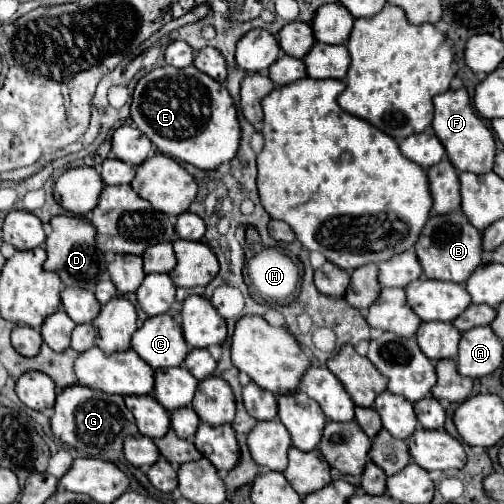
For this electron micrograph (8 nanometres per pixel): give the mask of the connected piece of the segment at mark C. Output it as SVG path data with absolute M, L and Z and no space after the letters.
M155 315L149 317L141 329L135 331L133 335L133 351L137 355L141 355L141 359L145 359L153 369L161 369L161 367L175 367L181 365L189 353L189 347L185 343L181 325L171 317L171 315Z

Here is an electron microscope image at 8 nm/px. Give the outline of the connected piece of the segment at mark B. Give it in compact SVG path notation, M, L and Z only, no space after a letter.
M451 211L445 215L431 215L425 223L419 241L415 243L417 257L423 265L423 271L429 279L441 279L441 281L453 281L453 283L465 283L469 275L483 265L483 243L481 243L481 231L475 229L465 213Z

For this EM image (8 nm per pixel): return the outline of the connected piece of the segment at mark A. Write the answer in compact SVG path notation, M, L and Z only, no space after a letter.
M473 327L461 335L459 371L465 377L485 377L503 363L503 343L491 327Z

